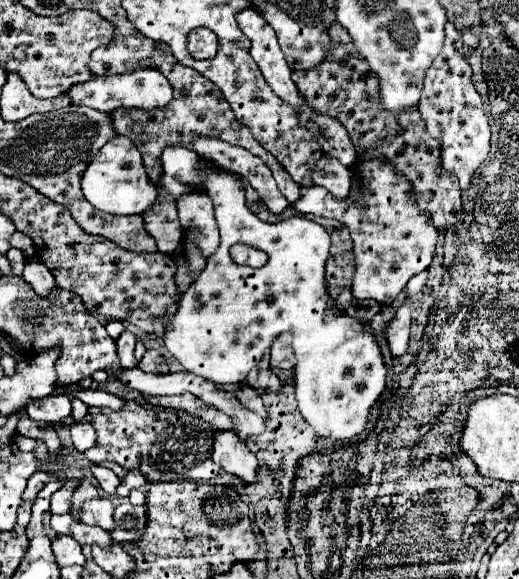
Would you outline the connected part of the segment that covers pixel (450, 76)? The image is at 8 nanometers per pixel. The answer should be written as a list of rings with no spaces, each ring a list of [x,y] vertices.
[[[452,22],[446,24],[444,50],[426,74],[418,110],[426,122],[428,134],[440,142],[440,168],[458,178],[462,192],[470,190],[476,170],[490,154],[490,126],[484,114],[482,96],[472,84],[472,68],[464,56],[462,36]]]

